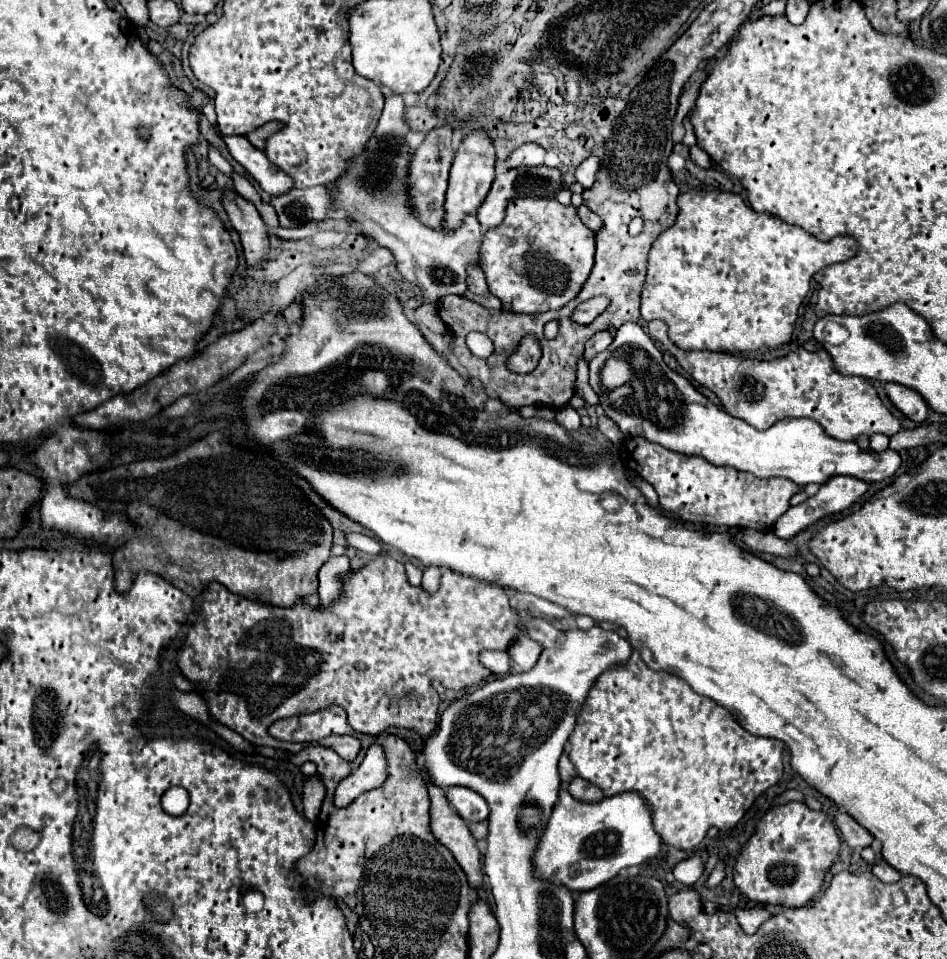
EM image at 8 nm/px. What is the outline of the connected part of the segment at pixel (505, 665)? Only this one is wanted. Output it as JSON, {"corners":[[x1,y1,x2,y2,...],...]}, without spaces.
{"corners":[[482,651,480,653,480,663,484,663,496,675,506,675,508,669,510,669,506,651]]}

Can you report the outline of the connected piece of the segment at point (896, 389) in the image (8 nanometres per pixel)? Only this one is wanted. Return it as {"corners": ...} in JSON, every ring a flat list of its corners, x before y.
{"corners":[[886,383,884,385,886,389,886,395,888,399,894,403,894,407,906,415,908,419,916,421,916,423,922,423,928,415,928,405,926,401,912,389,904,387,904,385,894,385,894,383]]}

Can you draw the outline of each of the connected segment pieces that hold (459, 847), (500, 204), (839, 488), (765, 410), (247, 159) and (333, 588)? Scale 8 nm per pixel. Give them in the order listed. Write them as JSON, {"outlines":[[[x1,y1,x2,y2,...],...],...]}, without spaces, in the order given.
{"outlines":[[[428,783,430,793,430,827,434,837,446,845,454,859,460,863,468,881,474,889,482,887,482,871,480,871,480,851,476,847,476,839,470,835,466,821,460,821,448,801,444,801,444,789,434,787]],[[520,167,520,169,508,169,496,175,486,199,482,201,482,205,476,211,478,223,482,225,482,229,492,229,496,225,500,225,500,221,504,219,504,209,508,205,508,201,512,197,556,197,556,193,564,189,562,183,562,173,550,167]],[[848,475,830,477,814,497,804,503,790,507,772,527,772,533,780,539,790,539,804,527,822,519,824,515,848,509,856,499,860,499,868,489,868,483]],[[650,321,648,333,676,357,684,371,718,395,726,413,744,419,754,429,768,429,786,417,810,417,820,423,830,437,840,441,854,441,862,433,882,433,892,437,902,429,900,421,882,405,870,381,864,381,862,377,840,377,840,373,834,373,832,359,824,349,810,353,804,347,798,347,786,357,756,361,728,353,684,351,668,337,664,321]],[[234,135,234,137,224,137,224,143,230,151,230,155,260,183,260,187,270,193,270,195,282,195,292,189,294,181,290,175,284,171,276,169,264,151,256,149,250,145,246,137]],[[346,555,330,557,322,565,322,569,320,569,320,587,318,587,322,605,330,605,336,599,336,595,340,593,340,575,348,573,348,571,350,571,350,565,348,565]]]}

